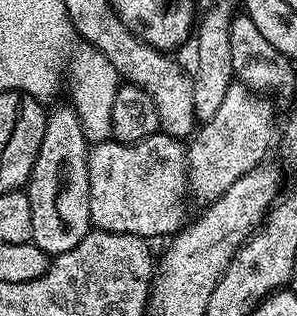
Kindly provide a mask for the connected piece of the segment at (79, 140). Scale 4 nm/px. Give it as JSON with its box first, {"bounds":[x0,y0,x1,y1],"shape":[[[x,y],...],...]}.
{"bounds":[25,104,91,256],"shape":[[[69,104],[51,109],[46,115],[44,140],[25,187],[32,204],[32,236],[30,241],[51,256],[63,254],[90,233],[90,193],[88,192],[88,156],[91,143],[86,141],[82,121]]]}

